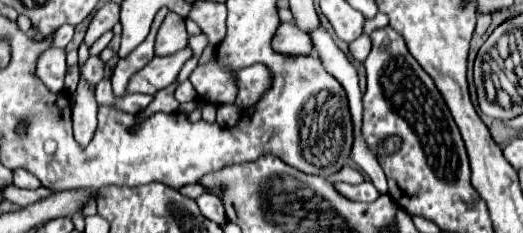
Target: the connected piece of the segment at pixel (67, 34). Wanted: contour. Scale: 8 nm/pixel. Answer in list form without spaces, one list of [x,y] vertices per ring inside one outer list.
[[[61,26],[57,32],[55,32],[55,40],[53,40],[53,46],[55,48],[63,48],[63,46],[67,46],[69,42],[71,42],[71,38],[73,38],[73,26]]]

